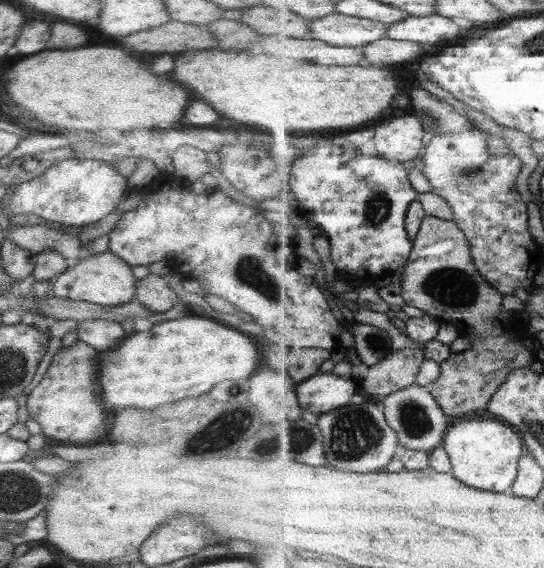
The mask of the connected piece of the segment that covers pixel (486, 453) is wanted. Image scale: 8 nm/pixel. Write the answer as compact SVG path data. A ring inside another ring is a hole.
M490 415L468 417L451 425L443 448L450 456L456 479L480 491L509 493L519 476L519 461L526 452L522 434L512 425Z

